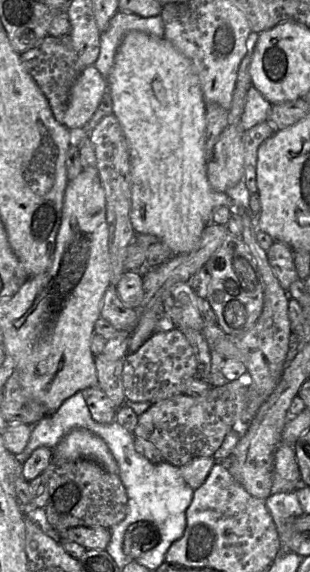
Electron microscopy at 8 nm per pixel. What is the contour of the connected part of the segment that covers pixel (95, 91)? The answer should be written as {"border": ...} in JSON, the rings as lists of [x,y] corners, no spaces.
{"border":[[[94,66],[84,68],[71,88],[63,125],[69,129],[83,128],[97,110],[107,89],[106,78]]]}

